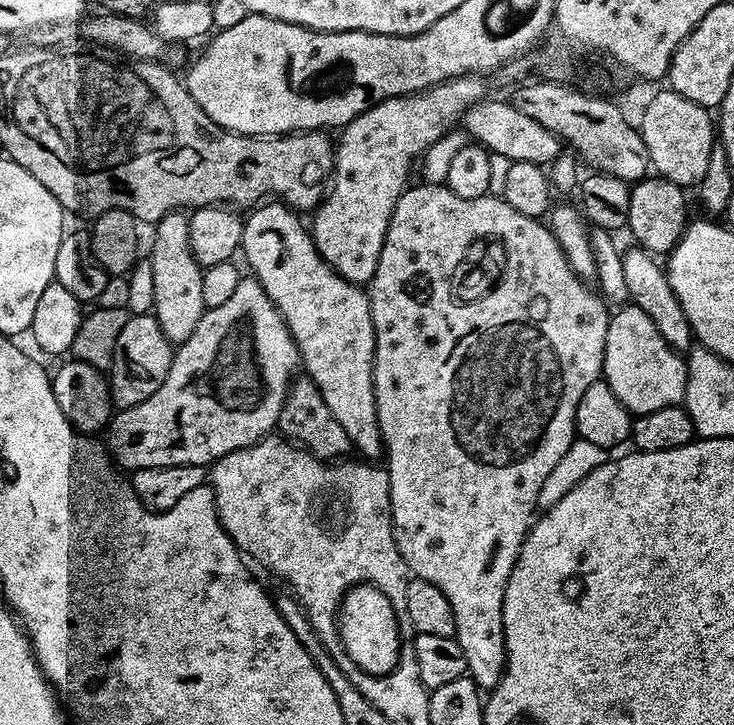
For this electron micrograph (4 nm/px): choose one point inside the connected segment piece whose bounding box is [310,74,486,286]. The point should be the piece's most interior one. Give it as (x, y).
(376, 150)

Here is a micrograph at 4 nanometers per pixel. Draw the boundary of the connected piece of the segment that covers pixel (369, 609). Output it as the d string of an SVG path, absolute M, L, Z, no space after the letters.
M357 584L344 596L339 614L340 637L348 657L366 673L384 676L396 668L400 659L400 630L393 604L380 588Z

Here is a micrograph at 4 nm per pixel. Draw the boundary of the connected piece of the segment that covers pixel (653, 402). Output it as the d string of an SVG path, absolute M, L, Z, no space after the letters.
M625 303L625 308L620 308L611 313L606 330L606 350L604 351L604 370L602 379L614 390L618 402L628 408L629 413L641 416L650 414L659 408L675 408L684 398L684 378L686 364L678 358L677 353L669 349L667 343L652 326L650 318L638 311L635 304Z

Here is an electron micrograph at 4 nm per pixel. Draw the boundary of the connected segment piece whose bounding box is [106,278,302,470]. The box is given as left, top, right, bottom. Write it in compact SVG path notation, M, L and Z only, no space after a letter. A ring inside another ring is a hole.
M241 278L230 299L227 302L222 302L222 306L214 306L213 308L207 309L204 317L198 322L194 334L190 334L190 338L183 341L175 349L170 370L166 374L166 378L158 386L158 390L154 390L154 394L150 394L150 398L146 398L146 402L142 402L133 408L119 409L113 415L106 429L106 435L108 435L106 447L113 461L124 470L182 467L185 464L211 466L234 450L245 448L251 444L256 444L259 440L263 440L265 436L269 435L279 425L280 415L284 409L284 400L288 397L290 385L297 375L297 373L295 374L296 368L298 372L301 364L300 352L296 348L294 338L290 334L290 330L286 326L282 314L276 309L274 302L266 294L266 290L262 290L262 286L255 278Z

